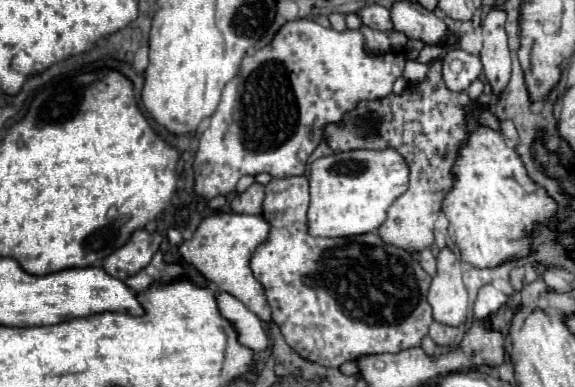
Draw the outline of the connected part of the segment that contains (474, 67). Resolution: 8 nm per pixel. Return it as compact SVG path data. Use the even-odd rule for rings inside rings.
M452 46L446 50L446 54L442 56L442 66L444 66L444 82L454 92L466 90L482 72L480 58L474 54L468 54L458 46Z

